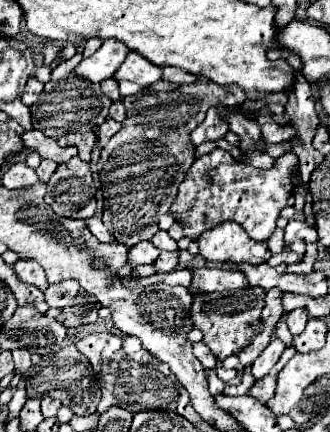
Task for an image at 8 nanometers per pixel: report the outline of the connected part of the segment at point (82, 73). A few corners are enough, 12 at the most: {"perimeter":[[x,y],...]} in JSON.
{"perimeter":[[105,39],[73,73],[93,83],[113,77],[129,49]]}

